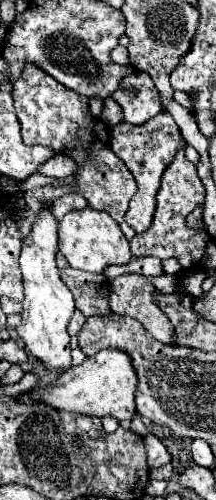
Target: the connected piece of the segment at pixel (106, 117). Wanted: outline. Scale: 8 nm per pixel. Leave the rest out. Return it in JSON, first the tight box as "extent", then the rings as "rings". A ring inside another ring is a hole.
{"extent":[101,98,121,126],"rings":[[[113,98],[103,100],[101,120],[103,120],[107,126],[115,126],[115,124],[121,122],[121,108],[119,108],[119,104],[117,104]]]}

